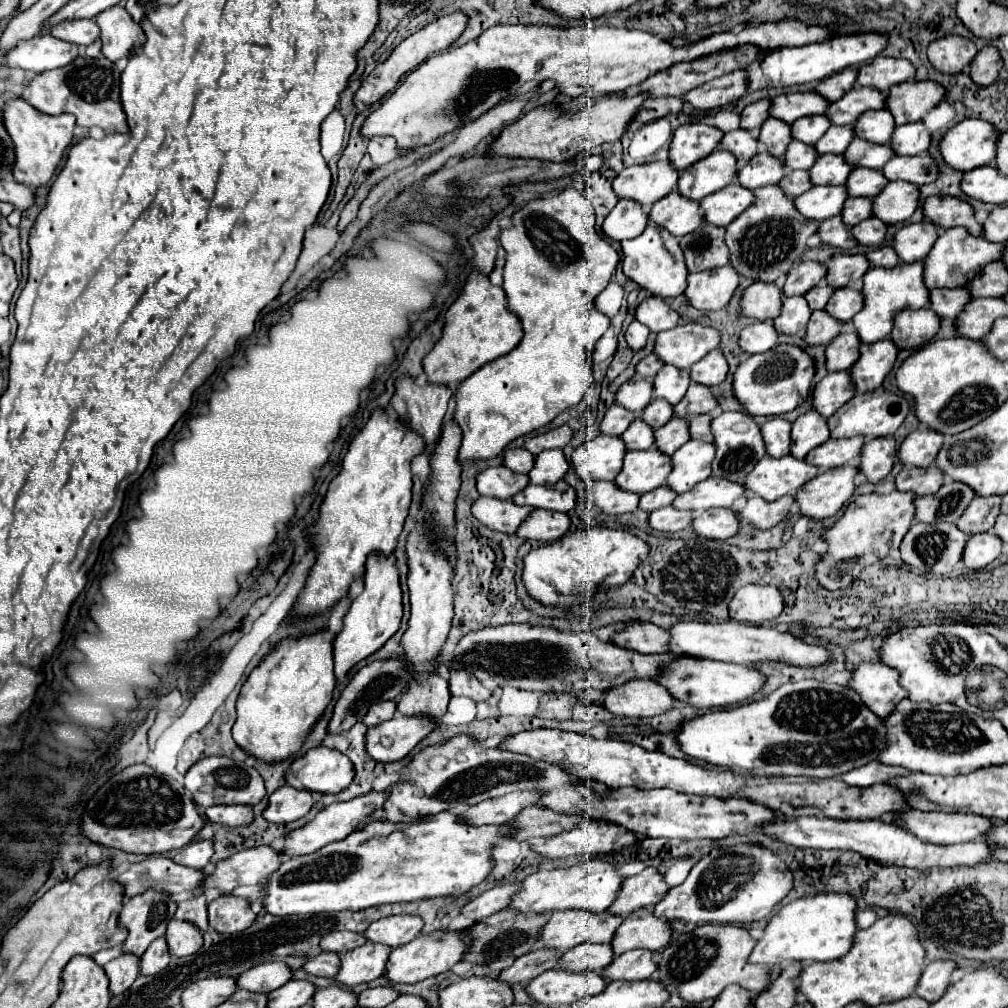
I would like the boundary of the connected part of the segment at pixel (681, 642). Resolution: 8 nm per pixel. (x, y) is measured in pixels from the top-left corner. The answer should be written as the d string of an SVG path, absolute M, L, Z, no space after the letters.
M681 620L669 628L669 652L679 656L695 656L709 658L733 664L753 664L757 660L783 660L795 666L819 666L829 660L829 652L819 646L809 646L801 638L779 632L777 628L765 628L755 624L739 624L739 622L701 622L701 620Z

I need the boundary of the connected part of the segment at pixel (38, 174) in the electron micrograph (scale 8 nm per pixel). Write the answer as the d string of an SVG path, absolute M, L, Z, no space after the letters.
M21 98L9 100L3 106L3 124L7 134L13 140L15 146L15 166L13 166L13 178L25 186L39 188L47 184L67 150L67 146L73 140L73 128L75 128L75 116L71 114L59 114L59 116L47 116L39 110L35 110L31 104L27 104Z

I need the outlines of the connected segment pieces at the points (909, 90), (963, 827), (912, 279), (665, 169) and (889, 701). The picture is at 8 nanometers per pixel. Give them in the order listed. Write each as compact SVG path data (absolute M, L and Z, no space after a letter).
M931 80L921 82L903 82L893 86L887 96L887 110L895 116L895 124L917 122L939 106L947 96L945 86Z
M915 808L895 814L895 822L903 822L911 834L923 838L923 842L935 842L939 846L969 842L985 834L991 826L989 818L977 814L959 814L959 812L923 812Z
M911 262L911 264L897 264L895 268L871 268L863 276L863 296L865 306L861 312L853 316L853 324L859 332L861 342L873 344L883 338L889 338L891 326L895 320L895 314L907 308L925 308L927 306L927 286L923 286L923 262Z
M669 160L625 168L613 182L619 198L631 198L649 212L651 206L677 188L679 172Z
M861 662L853 672L851 672L851 680L849 680L849 688L855 690L861 698L863 704L873 712L879 714L879 718L885 718L899 700L903 700L907 696L907 692L899 686L899 674L897 670L881 664L881 662Z

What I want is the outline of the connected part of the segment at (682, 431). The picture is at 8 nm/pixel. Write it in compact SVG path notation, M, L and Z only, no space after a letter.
M671 418L663 428L655 430L655 444L661 452L673 454L677 448L681 448L685 442L691 440L691 434L687 434L689 420L687 418Z

